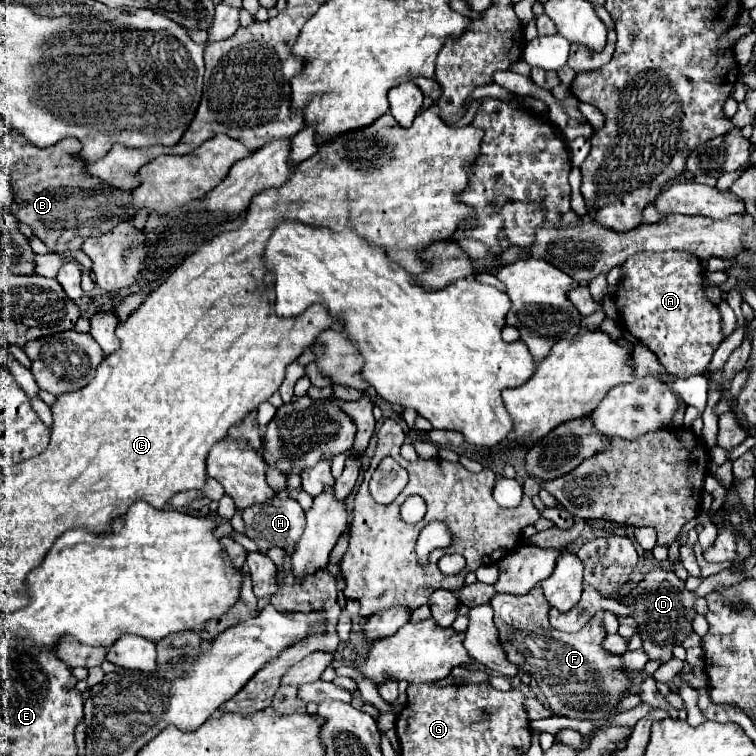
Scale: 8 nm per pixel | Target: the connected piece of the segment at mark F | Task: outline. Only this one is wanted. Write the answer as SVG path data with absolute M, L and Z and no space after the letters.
M533 587L533 591L525 595L495 595L495 627L507 659L537 681L555 715L589 721L609 717L631 681L627 673L621 671L621 657L611 655L601 647L601 641L607 635L601 625L603 611L597 611L577 633L553 629L547 611L549 603L539 587Z

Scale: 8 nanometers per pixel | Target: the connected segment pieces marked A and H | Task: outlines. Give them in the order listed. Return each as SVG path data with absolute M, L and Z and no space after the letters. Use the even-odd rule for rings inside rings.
M669 251L663 255L637 253L623 263L623 271L625 273L617 283L617 291L613 295L619 313L619 325L639 343L647 345L657 355L659 363L665 367L667 373L675 377L691 377L705 373L715 349L725 341L725 335L721 331L721 313L717 305L705 297L699 259L685 251Z
M273 497L265 503L257 503L249 509L245 509L243 521L245 521L245 535L257 543L261 553L267 553L267 549L271 549L271 547L287 549L295 543L295 539L299 539L301 531L305 529L305 511L291 497Z

